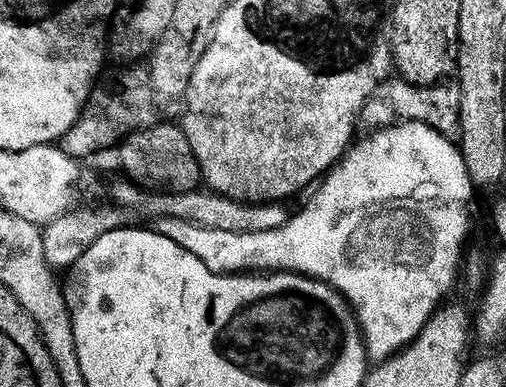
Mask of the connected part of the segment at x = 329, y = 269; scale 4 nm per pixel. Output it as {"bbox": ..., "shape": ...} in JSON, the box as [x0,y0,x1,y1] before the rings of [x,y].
{"bbox":[154,121,474,360],"shape":[[[397,121],[393,125],[382,126],[366,134],[368,135],[361,142],[353,141],[344,151],[340,161],[323,175],[319,185],[311,191],[312,199],[297,214],[295,211],[289,216],[281,226],[270,228],[270,232],[226,232],[223,228],[195,226],[194,223],[179,220],[177,217],[159,217],[155,221],[157,224],[154,224],[154,228],[157,233],[174,240],[180,247],[194,256],[198,256],[198,260],[202,260],[202,264],[206,264],[206,268],[210,268],[210,272],[215,274],[291,270],[297,274],[304,274],[308,278],[317,278],[319,282],[327,282],[329,286],[339,290],[348,299],[348,305],[352,307],[352,313],[356,315],[356,324],[360,327],[360,337],[364,339],[367,357],[372,360],[389,358],[416,338],[420,329],[428,322],[428,317],[436,311],[437,306],[441,305],[442,299],[445,297],[443,294],[451,288],[456,274],[458,278],[458,271],[462,266],[460,245],[463,244],[464,237],[468,234],[468,205],[472,202],[474,187],[466,172],[466,164],[460,154],[459,145],[449,135],[428,126],[424,121]]]}

